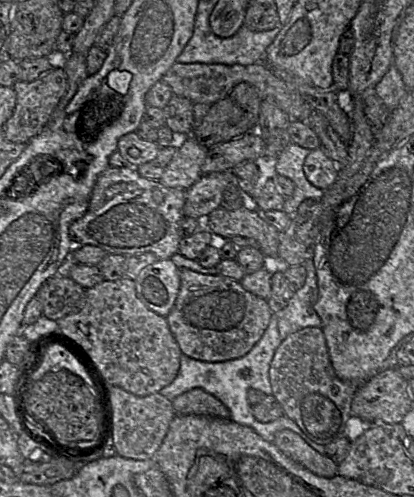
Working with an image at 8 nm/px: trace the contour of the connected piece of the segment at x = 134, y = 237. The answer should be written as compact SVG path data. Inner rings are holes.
M108 167L97 177L86 213L70 225L70 238L75 246L97 246L112 255L150 252L155 254L158 260L169 260L179 253L179 244L184 238L182 221L185 218L185 190L169 188L159 181L144 178L134 169Z

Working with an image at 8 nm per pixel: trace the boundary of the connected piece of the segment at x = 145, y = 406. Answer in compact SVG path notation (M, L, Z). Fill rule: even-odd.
M117 386L107 390L108 403L108 441L112 443L117 455L133 460L154 459L176 413L172 401L159 393L136 396Z

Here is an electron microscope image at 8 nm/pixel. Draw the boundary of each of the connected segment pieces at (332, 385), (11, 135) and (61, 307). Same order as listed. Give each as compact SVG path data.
M304 328L285 338L274 354L269 378L273 396L285 415L315 443L324 447L345 437L351 402L359 384L344 381L336 375L322 329Z
M53 68L34 81L18 81L12 88L16 93L16 105L12 116L3 126L4 136L14 143L28 143L39 135L49 123L51 115L67 91L67 75L61 68Z
M68 276L49 277L34 298L42 305L42 314L48 319L59 320L78 313L85 304L86 289Z

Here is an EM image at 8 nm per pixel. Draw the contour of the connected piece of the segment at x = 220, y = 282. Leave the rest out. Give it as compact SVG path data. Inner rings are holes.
M179 268L179 275L179 293L165 318L182 353L203 362L224 362L246 355L261 339L274 315L267 301L245 290L239 281L229 277L196 273L187 268Z

